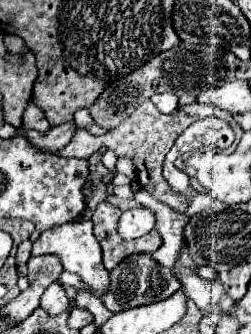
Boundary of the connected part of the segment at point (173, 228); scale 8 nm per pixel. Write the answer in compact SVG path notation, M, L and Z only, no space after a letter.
M140 189L140 191L134 195L134 201L136 201L136 205L146 207L146 209L150 209L150 211L154 213L154 217L156 217L156 231L162 235L162 241L164 241L162 247L152 253L152 257L154 257L160 265L172 269L174 263L176 263L176 257L178 257L178 253L180 253L182 245L184 245L182 229L184 229L186 221L188 221L192 215L200 213L202 209L198 207L198 203L190 203L188 209L186 209L186 213L172 211L168 205L160 203L158 199L154 199L146 189Z

